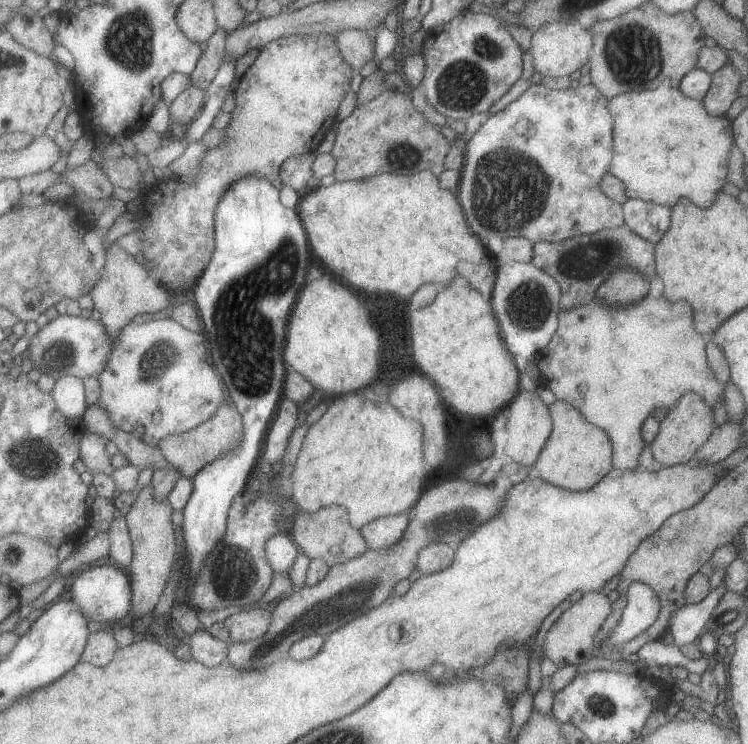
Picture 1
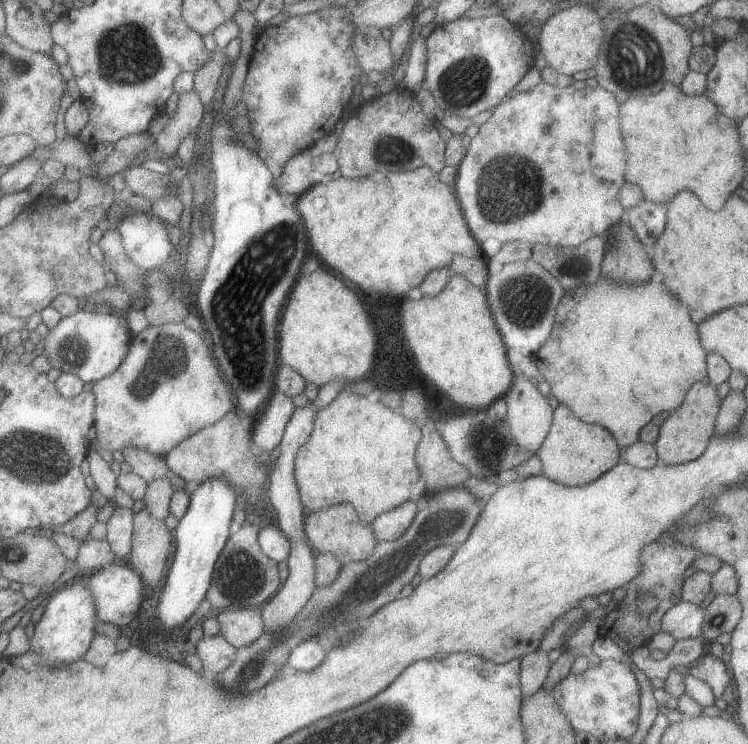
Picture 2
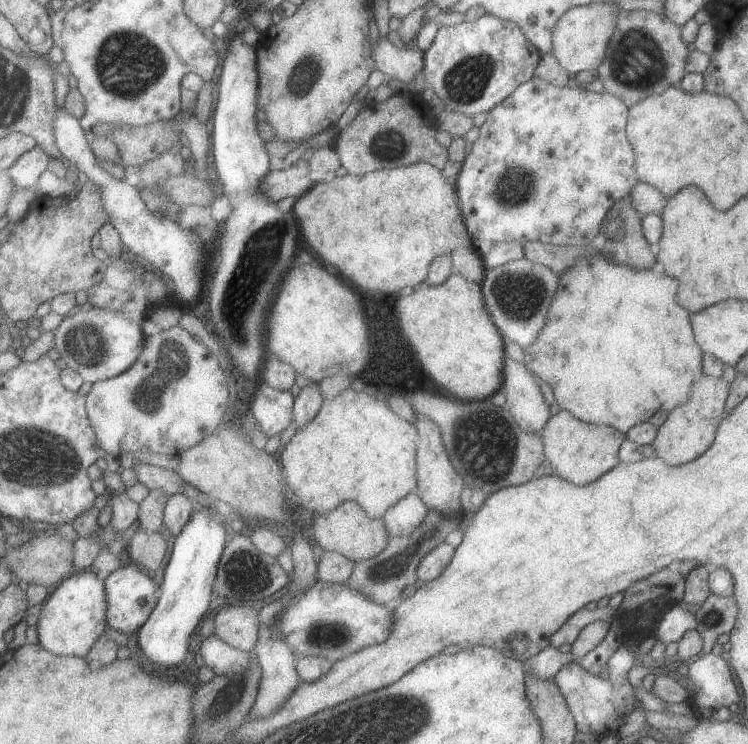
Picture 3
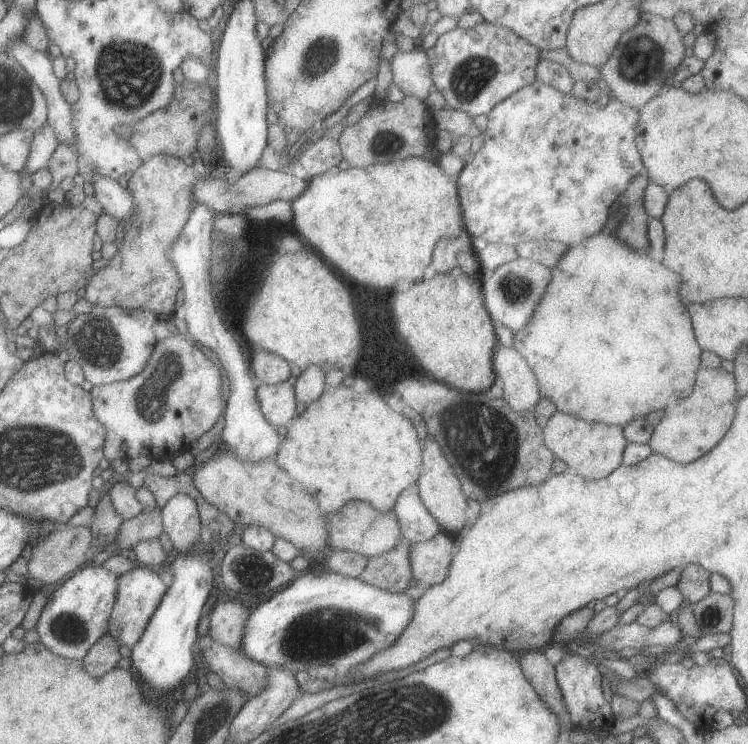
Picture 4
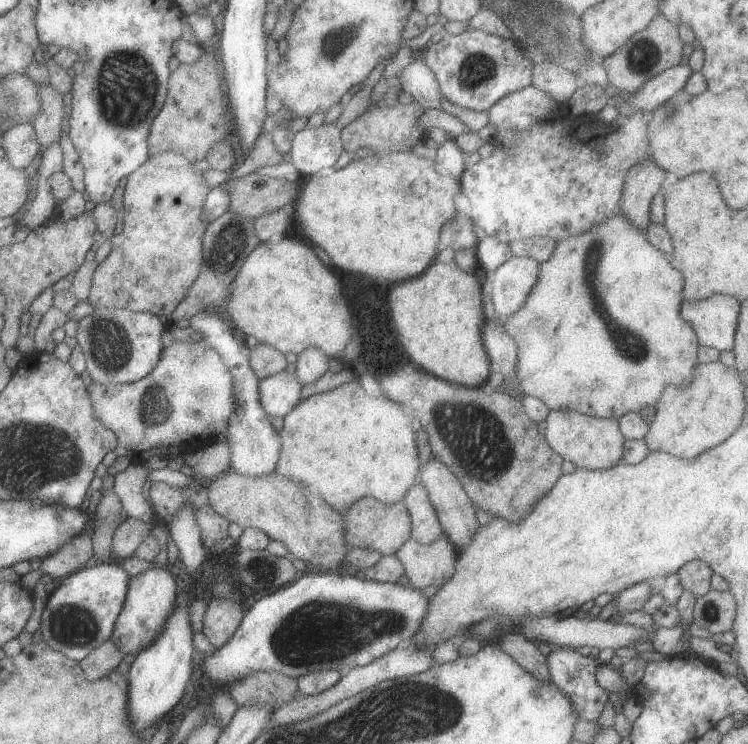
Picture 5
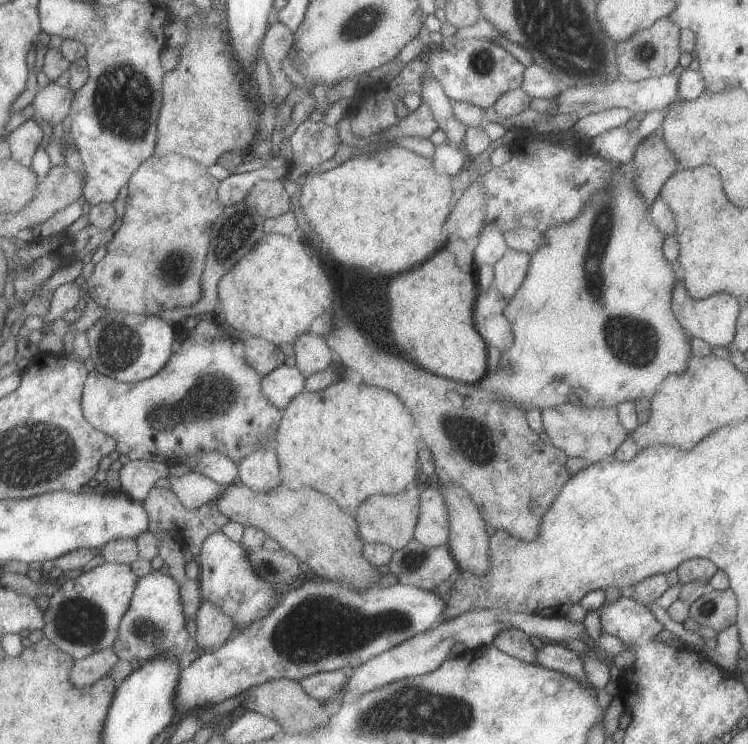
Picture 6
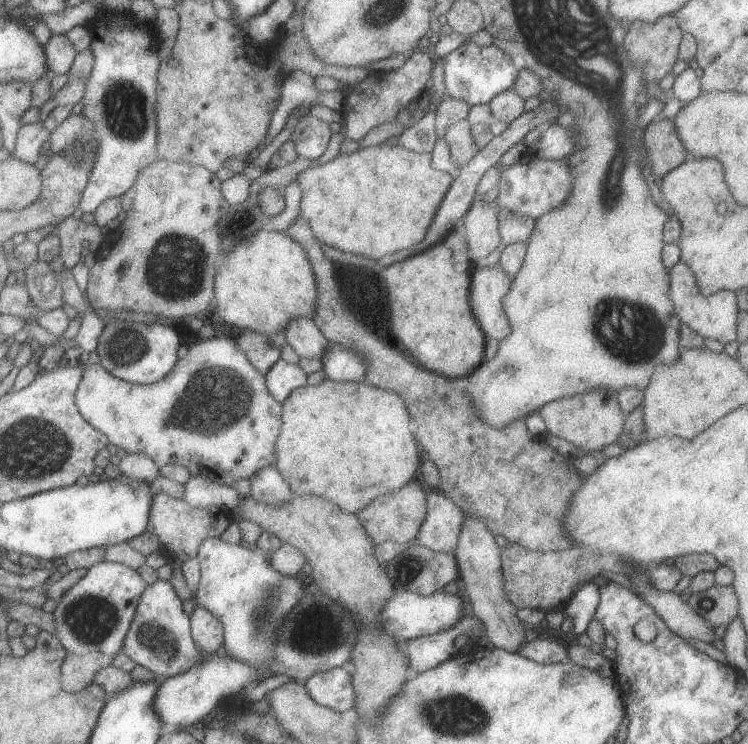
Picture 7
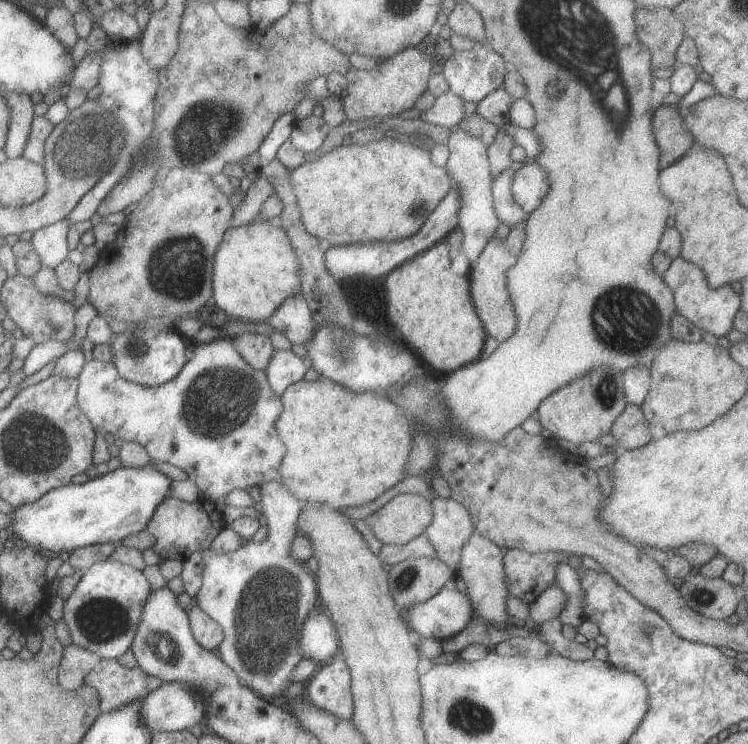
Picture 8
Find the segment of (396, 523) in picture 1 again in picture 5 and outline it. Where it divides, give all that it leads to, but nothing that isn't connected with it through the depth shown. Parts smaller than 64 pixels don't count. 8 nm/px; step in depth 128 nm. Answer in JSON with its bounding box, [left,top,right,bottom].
[403,482,443,545]

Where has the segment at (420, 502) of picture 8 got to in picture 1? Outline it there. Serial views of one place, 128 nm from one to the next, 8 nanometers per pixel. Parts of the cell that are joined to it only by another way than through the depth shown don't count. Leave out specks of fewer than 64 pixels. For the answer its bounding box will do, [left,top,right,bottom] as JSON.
[290,505,370,567]

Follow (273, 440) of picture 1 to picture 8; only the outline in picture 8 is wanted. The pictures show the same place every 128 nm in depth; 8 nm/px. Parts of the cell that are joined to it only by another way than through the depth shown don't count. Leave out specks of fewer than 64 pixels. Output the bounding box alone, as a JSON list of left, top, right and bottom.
[266,350,308,396]

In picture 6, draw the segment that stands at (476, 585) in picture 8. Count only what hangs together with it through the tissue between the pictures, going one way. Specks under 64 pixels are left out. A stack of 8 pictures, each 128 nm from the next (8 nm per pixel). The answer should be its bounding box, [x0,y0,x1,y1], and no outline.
[430,479,536,663]

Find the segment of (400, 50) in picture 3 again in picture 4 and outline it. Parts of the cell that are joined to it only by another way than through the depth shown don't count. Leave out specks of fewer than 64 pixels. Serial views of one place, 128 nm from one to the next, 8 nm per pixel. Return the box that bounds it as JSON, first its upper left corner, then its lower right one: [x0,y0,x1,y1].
[387,48,433,100]

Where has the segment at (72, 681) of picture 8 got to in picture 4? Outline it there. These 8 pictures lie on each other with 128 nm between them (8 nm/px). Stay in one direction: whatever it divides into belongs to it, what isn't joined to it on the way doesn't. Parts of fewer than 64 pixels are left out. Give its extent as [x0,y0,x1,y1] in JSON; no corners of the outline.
[84,632,121,678]

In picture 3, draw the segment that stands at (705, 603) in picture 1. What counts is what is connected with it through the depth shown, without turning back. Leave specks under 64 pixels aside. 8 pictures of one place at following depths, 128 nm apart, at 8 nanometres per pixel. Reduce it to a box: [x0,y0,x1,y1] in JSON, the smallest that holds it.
[652,602,696,644]

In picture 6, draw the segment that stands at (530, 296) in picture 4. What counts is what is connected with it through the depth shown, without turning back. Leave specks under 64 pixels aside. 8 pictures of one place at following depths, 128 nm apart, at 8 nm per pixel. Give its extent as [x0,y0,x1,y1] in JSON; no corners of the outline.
[493,247,529,302]

